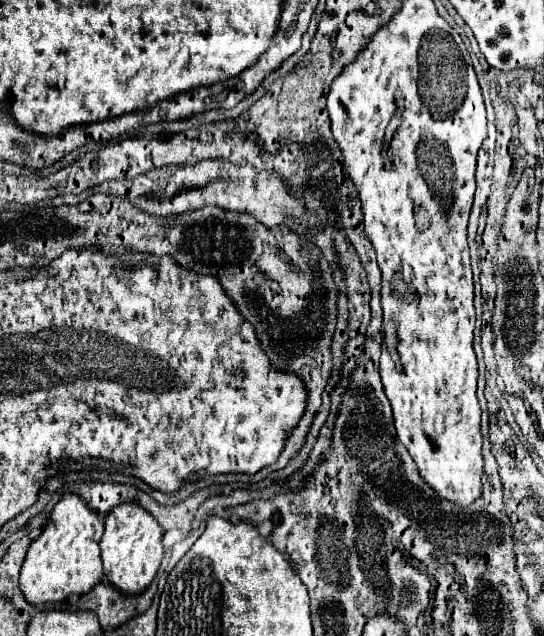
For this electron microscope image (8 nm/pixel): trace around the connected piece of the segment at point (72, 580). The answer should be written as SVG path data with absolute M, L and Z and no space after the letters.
M66 493L54 505L50 521L44 531L28 547L22 573L20 591L32 605L64 601L72 593L90 591L102 579L100 537L104 533L104 521L92 511L80 495Z

